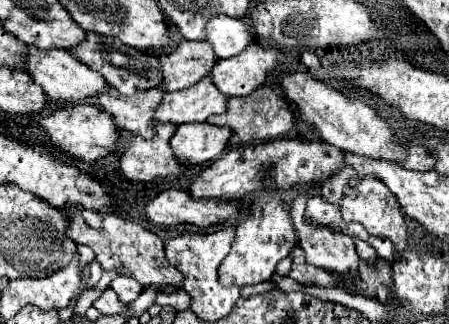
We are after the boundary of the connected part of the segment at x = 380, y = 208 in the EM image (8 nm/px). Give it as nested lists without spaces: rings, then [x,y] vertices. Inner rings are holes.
[[[346,167],[344,171],[340,171],[340,175],[322,183],[320,195],[324,197],[324,201],[340,205],[340,213],[346,223],[358,221],[366,227],[366,231],[370,235],[390,239],[394,243],[396,251],[404,251],[404,247],[406,247],[406,219],[404,219],[404,213],[400,211],[400,205],[396,203],[396,197],[378,179],[364,179],[364,181],[360,181],[360,185],[356,189],[350,189],[348,187],[350,171],[352,169]]]

